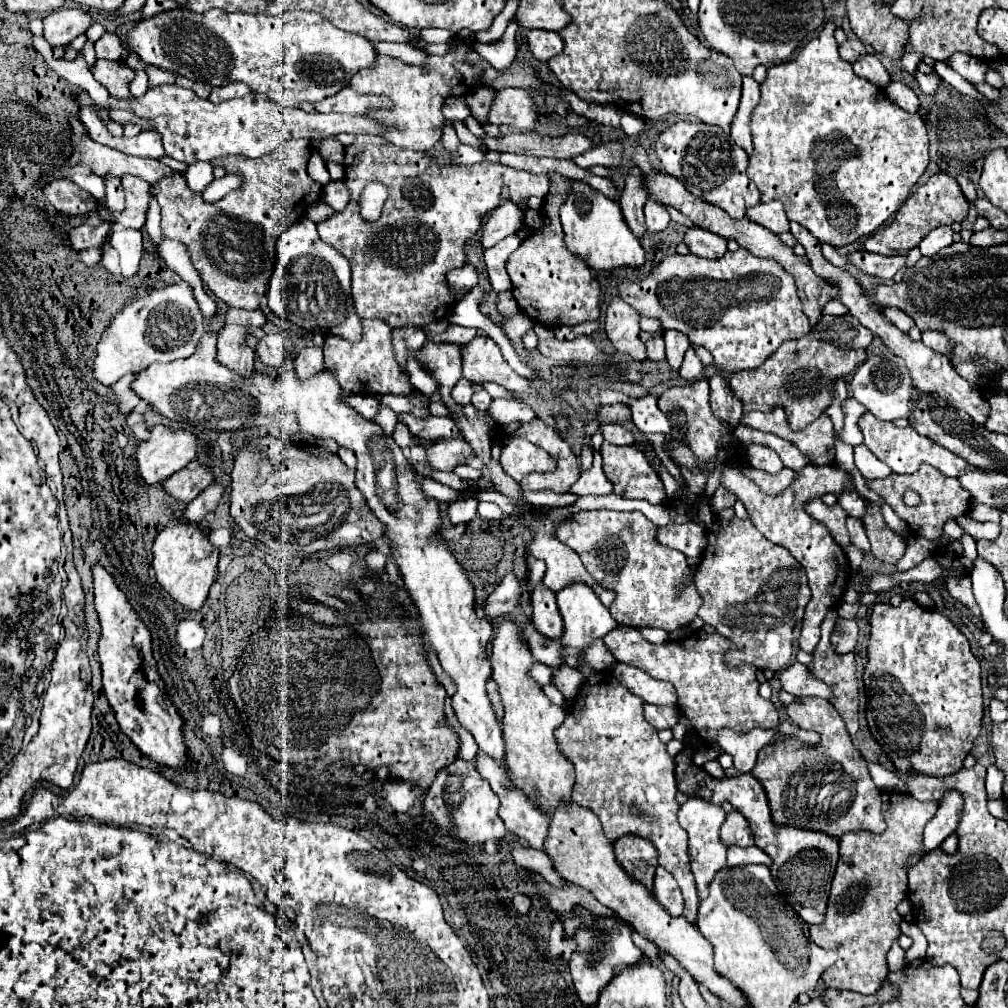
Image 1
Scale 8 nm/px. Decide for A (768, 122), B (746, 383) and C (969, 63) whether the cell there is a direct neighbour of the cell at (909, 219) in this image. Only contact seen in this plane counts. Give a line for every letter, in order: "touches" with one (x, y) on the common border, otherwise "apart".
A: touches (906, 199)
B: apart
C: apart

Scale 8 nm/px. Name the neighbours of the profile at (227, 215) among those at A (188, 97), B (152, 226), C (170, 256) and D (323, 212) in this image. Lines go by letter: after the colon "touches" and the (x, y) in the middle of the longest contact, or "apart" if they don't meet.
A: touches (250, 157)
B: touches (160, 215)
C: touches (192, 264)
D: touches (310, 204)

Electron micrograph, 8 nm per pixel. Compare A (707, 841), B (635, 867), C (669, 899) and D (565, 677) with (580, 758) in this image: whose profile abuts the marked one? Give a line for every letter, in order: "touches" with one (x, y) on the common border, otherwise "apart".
A: touches (688, 853)
B: touches (647, 839)
C: touches (677, 885)
D: touches (578, 692)

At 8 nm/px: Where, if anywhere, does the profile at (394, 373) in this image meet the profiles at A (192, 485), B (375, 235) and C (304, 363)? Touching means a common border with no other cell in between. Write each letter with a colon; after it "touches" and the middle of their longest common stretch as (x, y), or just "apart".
A: apart
B: touches (380, 319)
C: touches (323, 358)

